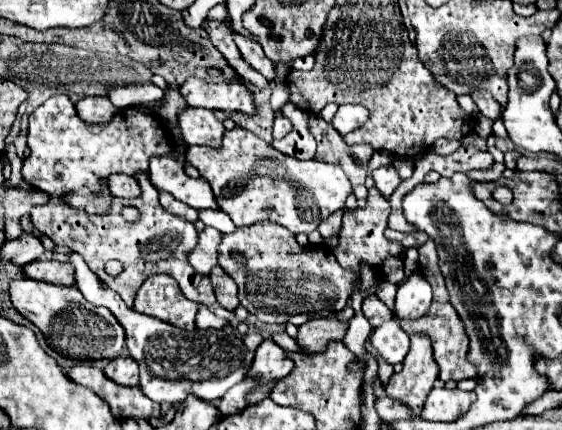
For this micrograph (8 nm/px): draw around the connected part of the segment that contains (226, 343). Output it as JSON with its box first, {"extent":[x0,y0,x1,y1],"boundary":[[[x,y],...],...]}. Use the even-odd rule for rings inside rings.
{"extent":[71,252,255,404],"boundary":[[[71,252],[71,264],[75,266],[75,278],[77,288],[81,294],[95,306],[105,306],[115,314],[119,324],[125,330],[125,344],[129,354],[139,364],[139,386],[147,398],[153,402],[169,402],[179,404],[189,394],[195,394],[203,398],[205,402],[221,398],[231,386],[243,382],[249,374],[251,362],[255,354],[245,348],[243,340],[235,334],[225,334],[223,330],[179,330],[175,326],[169,326],[167,322],[161,322],[159,318],[151,318],[147,314],[139,314],[125,306],[125,302],[119,298],[117,292],[109,290],[95,274],[91,274],[89,266],[83,262],[83,258],[75,252]],[[175,334],[179,334],[179,342],[175,342]]]}

